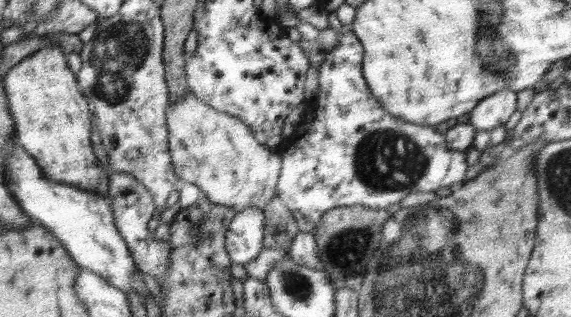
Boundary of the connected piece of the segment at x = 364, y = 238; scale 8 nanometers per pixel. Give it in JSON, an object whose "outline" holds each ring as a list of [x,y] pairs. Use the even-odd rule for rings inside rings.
{"outline":[[[362,205],[336,207],[322,216],[320,224],[313,229],[318,245],[318,259],[322,270],[335,288],[346,287],[358,289],[366,275],[366,266],[376,253],[380,243],[382,225],[392,213],[384,210],[367,208]]]}

